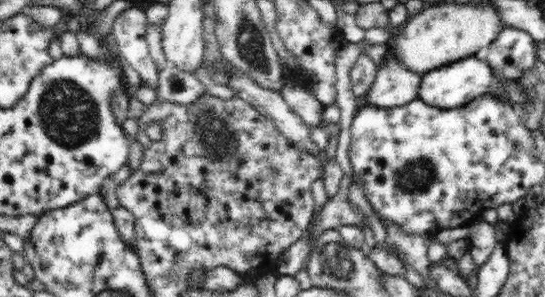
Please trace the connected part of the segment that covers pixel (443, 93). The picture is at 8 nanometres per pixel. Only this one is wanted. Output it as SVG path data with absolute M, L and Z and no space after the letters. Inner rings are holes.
M471 56L448 65L436 68L435 70L426 72L422 75L421 86L417 92L418 98L423 100L430 106L441 108L442 110L451 110L451 108L459 108L477 99L478 96L490 94L495 99L509 103L511 107L518 109L528 104L528 96L521 83L517 79L499 79L491 65L487 61Z

